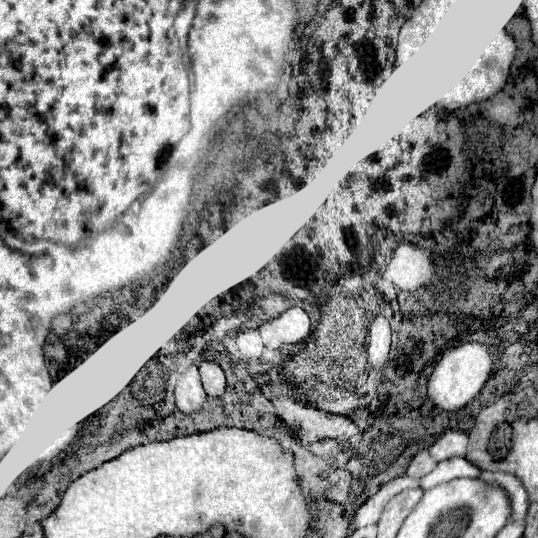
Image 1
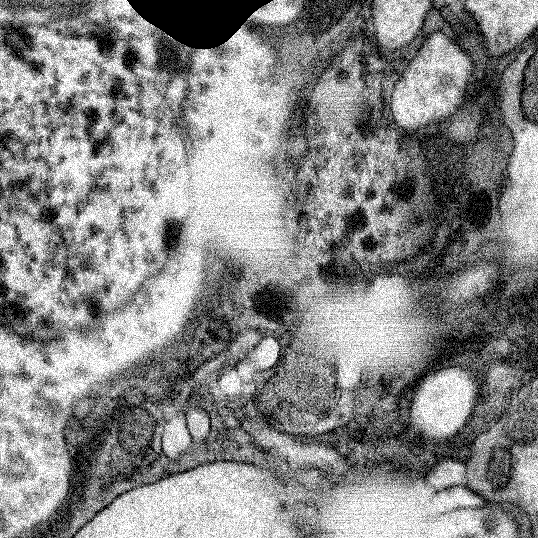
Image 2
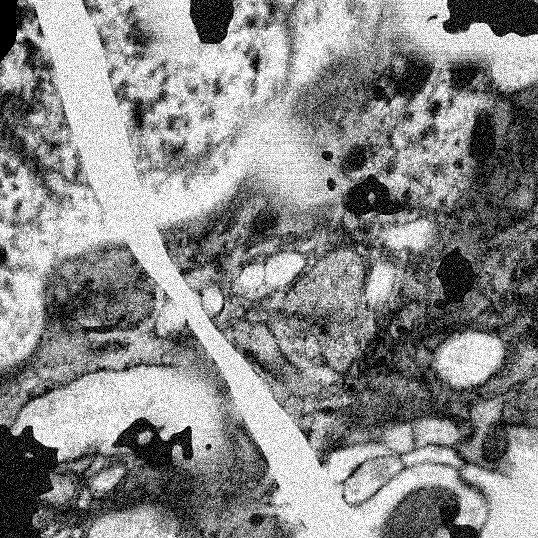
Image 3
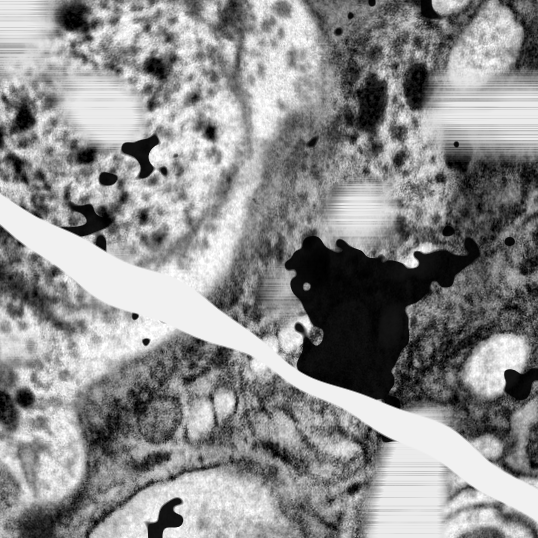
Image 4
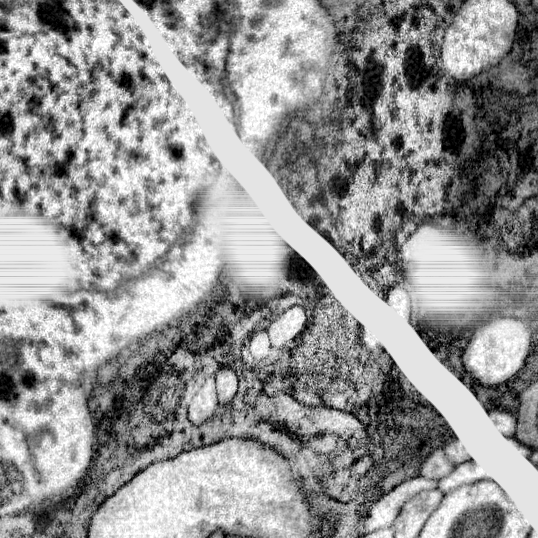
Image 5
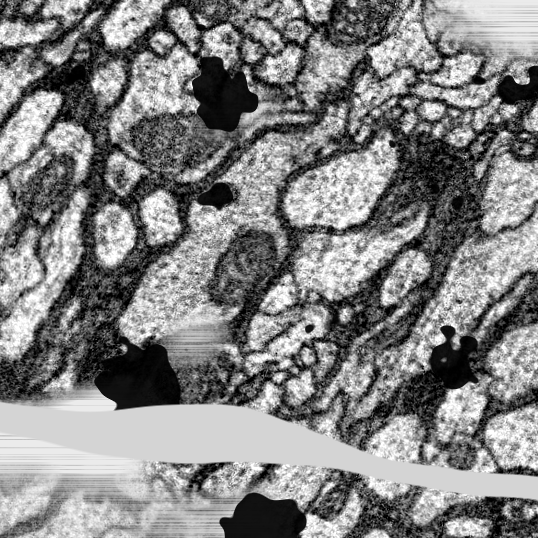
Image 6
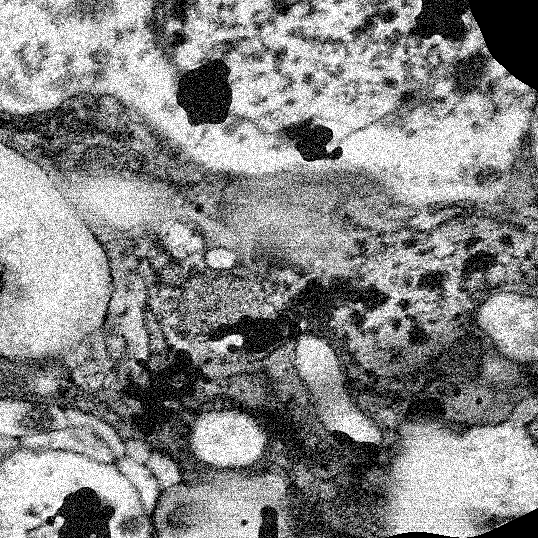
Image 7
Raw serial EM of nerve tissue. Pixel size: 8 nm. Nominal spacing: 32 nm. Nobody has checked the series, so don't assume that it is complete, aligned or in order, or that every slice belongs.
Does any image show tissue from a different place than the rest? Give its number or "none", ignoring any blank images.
6

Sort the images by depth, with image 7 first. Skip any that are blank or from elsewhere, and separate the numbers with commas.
7, 2, 1, 5, 4, 3

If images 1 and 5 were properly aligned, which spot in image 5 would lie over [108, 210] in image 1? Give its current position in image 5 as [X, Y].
[145, 258]

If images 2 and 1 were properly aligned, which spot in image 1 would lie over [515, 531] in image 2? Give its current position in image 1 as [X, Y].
[510, 503]

